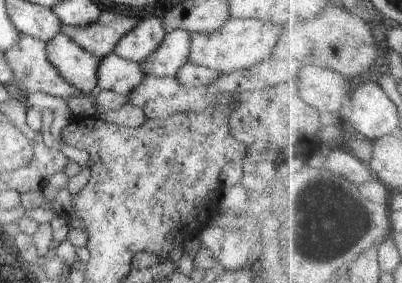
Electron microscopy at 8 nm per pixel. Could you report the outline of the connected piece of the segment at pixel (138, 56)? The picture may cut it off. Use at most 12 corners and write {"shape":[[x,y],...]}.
{"shape":[[142,19],[114,54],[142,63],[167,34],[162,19]]}

